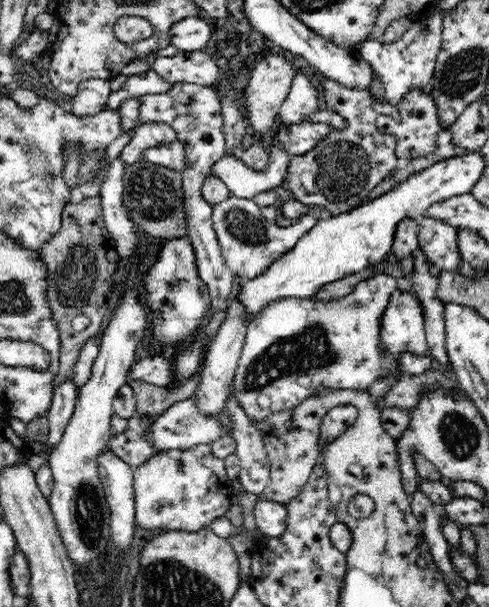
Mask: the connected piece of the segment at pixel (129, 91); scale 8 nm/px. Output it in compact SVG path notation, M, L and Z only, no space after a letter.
M153 68L144 73L130 75L119 90L109 95L105 109L117 109L127 98L166 93L172 86L173 84L160 78Z

